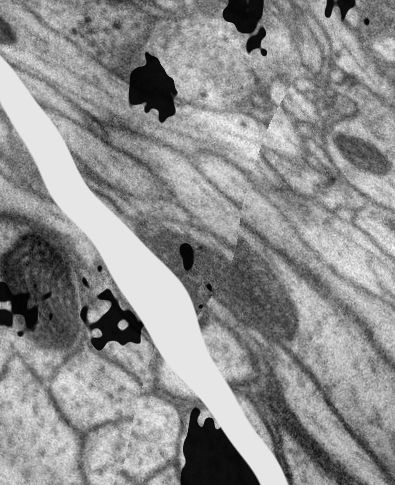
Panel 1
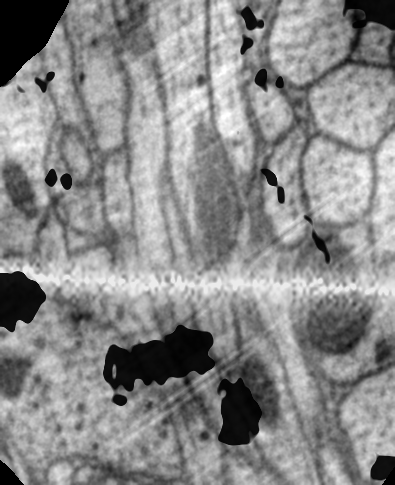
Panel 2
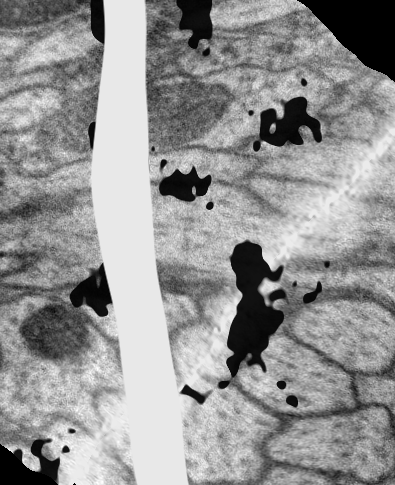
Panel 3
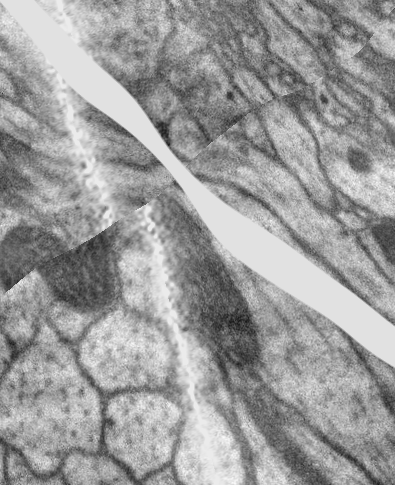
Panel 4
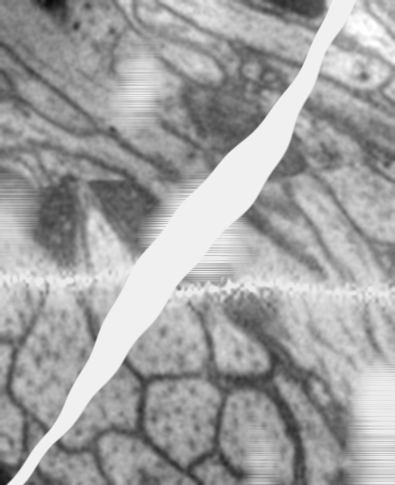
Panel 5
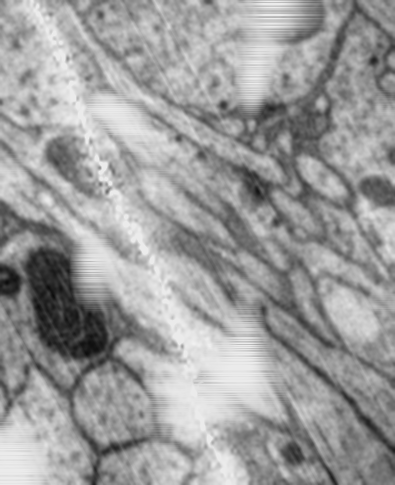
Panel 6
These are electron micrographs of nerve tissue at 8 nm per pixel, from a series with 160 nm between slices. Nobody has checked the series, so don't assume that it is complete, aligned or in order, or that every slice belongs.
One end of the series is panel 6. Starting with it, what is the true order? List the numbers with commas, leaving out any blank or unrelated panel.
6, 2, 1, 4, 5, 3

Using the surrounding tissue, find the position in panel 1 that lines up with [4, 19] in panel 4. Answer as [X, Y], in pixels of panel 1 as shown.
[14, 7]

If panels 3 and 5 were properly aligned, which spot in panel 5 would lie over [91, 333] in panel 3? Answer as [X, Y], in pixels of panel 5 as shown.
[70, 218]

